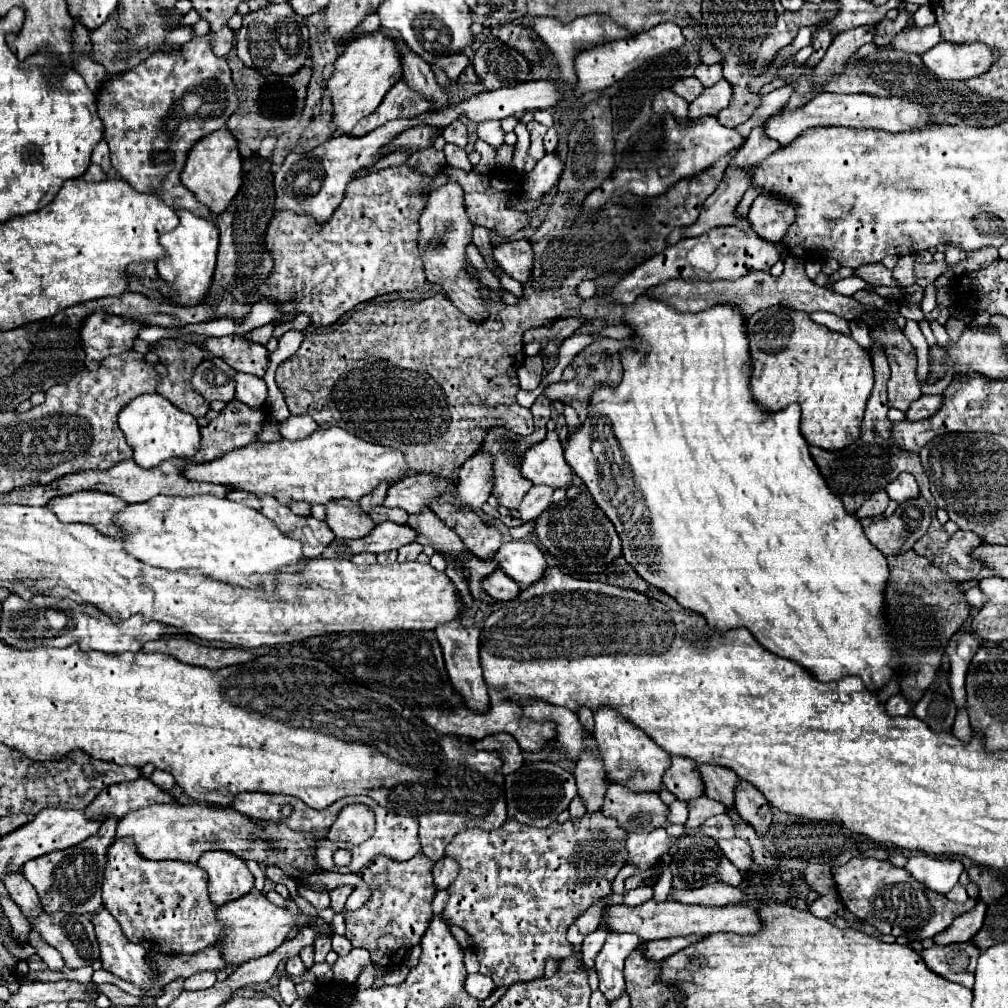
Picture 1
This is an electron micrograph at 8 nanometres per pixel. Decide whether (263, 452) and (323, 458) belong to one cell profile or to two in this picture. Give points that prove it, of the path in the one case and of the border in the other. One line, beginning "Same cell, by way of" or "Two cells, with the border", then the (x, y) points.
Same cell, by way of (317, 465)

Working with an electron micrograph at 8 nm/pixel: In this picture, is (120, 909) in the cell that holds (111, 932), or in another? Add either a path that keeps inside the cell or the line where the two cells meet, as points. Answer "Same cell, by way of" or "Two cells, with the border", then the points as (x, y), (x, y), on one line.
Two cells, with the border (102, 908), (111, 913), (130, 942), (143, 945), (152, 954)

